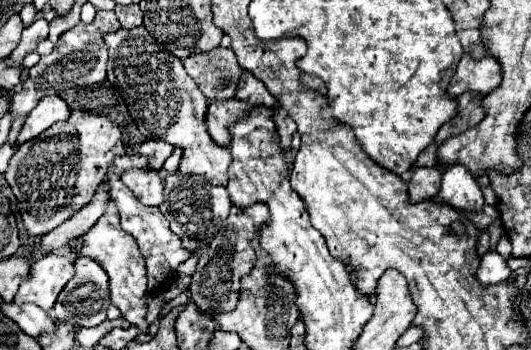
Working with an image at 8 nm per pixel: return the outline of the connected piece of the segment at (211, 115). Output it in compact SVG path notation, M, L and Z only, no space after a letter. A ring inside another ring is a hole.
M237 97L229 99L229 101L209 101L209 109L205 113L205 127L209 129L209 135L213 137L213 141L217 145L229 145L231 137L227 127L241 119L247 111L251 109L251 105L247 105L245 101L239 101Z

